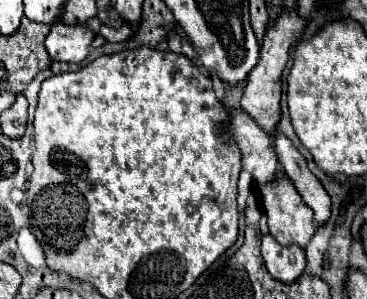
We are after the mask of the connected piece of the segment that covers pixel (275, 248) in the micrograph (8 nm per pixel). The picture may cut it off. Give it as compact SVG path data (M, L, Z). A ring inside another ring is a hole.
M272 235L262 237L262 257L268 273L280 283L292 283L304 273L304 267L306 267L306 253L302 251L302 247L282 247L280 243L274 243Z

